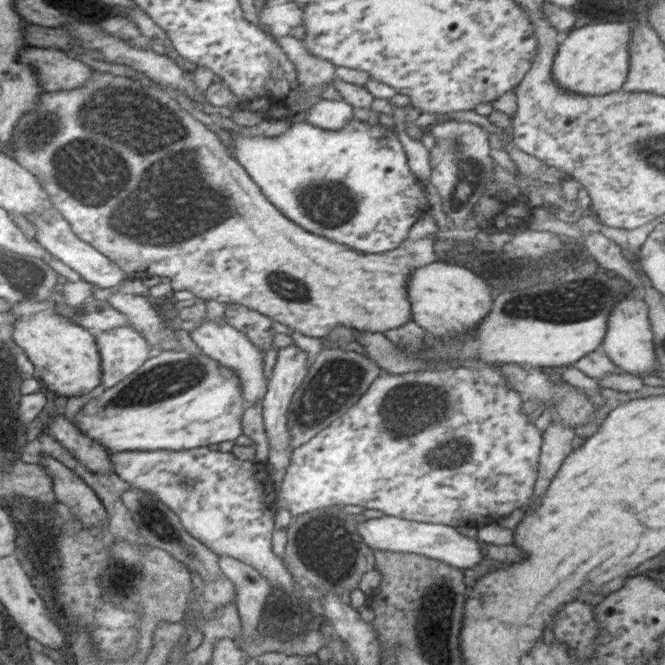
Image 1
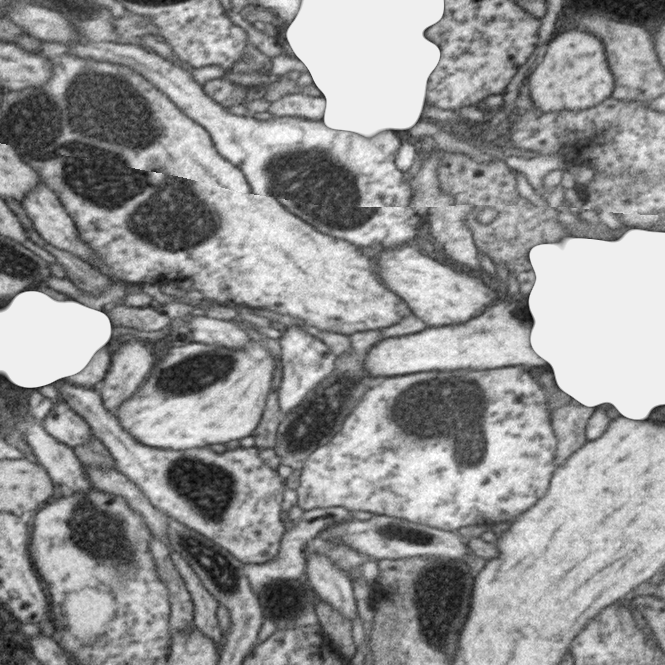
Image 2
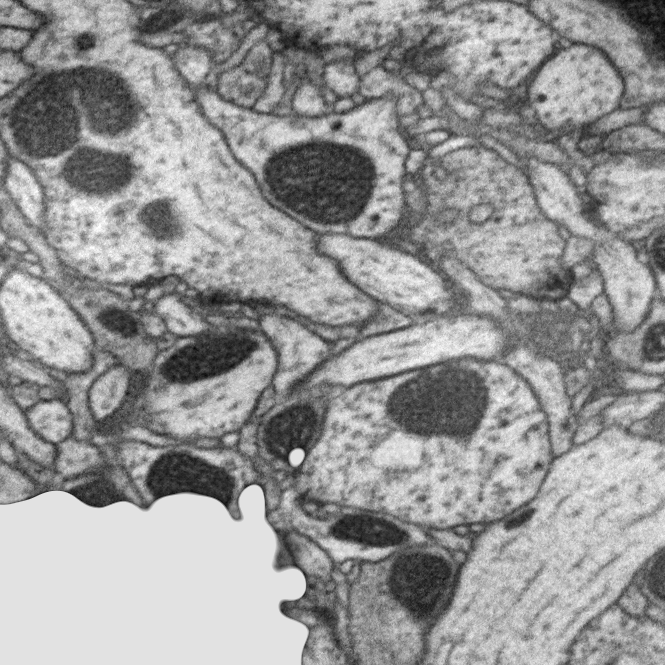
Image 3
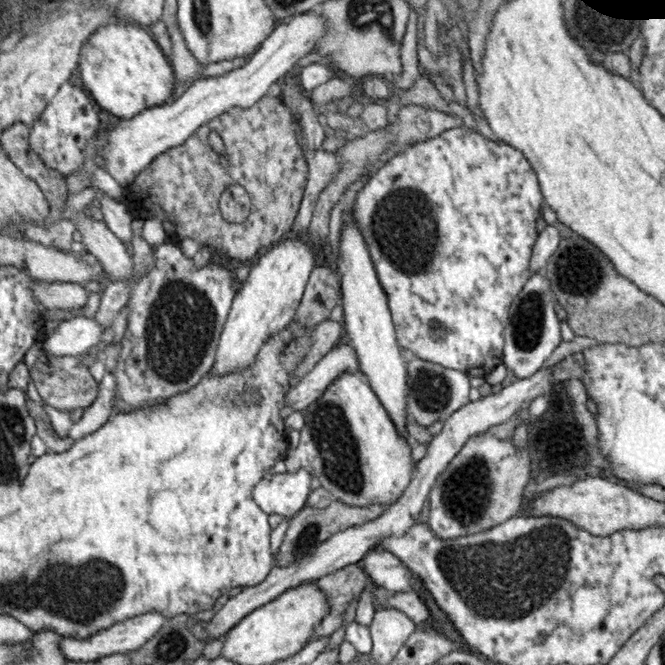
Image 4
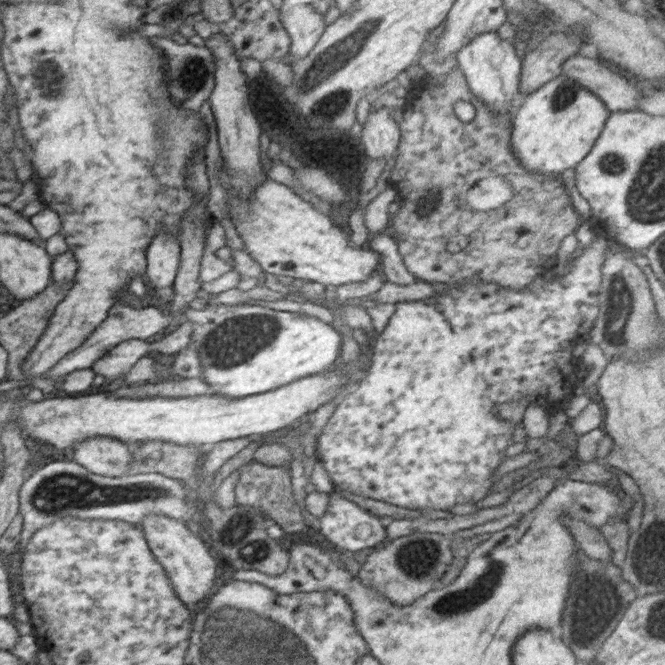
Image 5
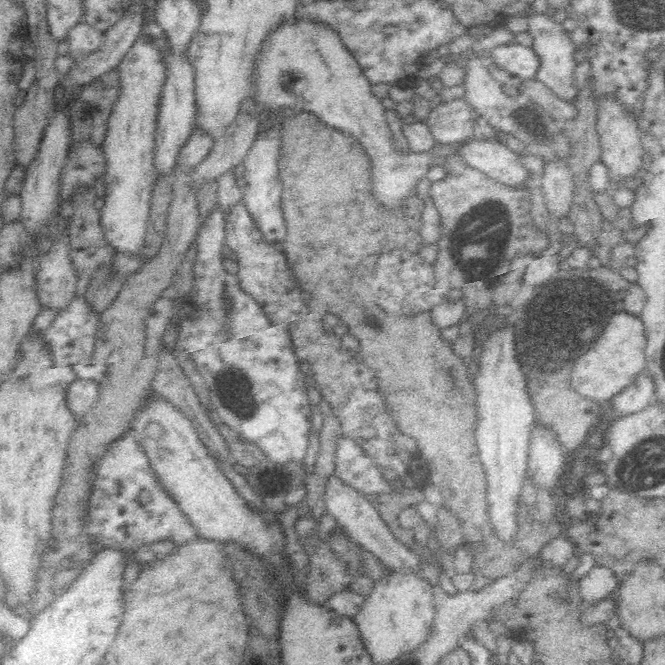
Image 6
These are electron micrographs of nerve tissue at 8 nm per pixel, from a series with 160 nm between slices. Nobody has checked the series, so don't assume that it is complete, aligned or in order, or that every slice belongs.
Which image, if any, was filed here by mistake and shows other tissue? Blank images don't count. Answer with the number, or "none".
6

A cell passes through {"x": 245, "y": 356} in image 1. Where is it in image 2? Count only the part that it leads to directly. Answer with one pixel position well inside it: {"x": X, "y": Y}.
{"x": 207, "y": 331}

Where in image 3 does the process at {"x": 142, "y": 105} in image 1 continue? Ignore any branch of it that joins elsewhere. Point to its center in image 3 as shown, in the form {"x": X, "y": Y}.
{"x": 138, "y": 186}

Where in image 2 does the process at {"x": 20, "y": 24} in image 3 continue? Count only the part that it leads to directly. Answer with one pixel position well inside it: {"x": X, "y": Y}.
{"x": 337, "y": 178}

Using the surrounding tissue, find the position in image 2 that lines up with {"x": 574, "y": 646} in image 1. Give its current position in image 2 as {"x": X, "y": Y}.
{"x": 584, "y": 647}

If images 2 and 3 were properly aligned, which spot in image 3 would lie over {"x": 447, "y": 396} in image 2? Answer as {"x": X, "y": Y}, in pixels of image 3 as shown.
{"x": 437, "y": 395}

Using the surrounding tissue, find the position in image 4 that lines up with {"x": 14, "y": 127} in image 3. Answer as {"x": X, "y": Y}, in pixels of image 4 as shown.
{"x": 95, "y": 628}

